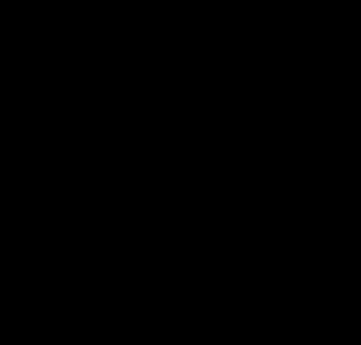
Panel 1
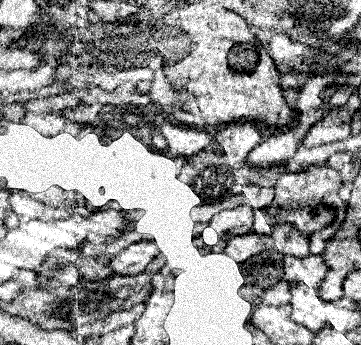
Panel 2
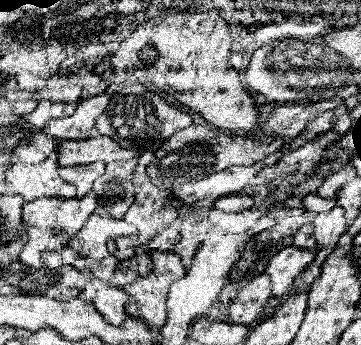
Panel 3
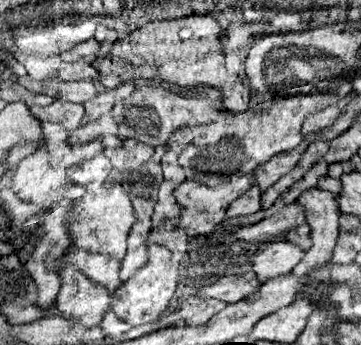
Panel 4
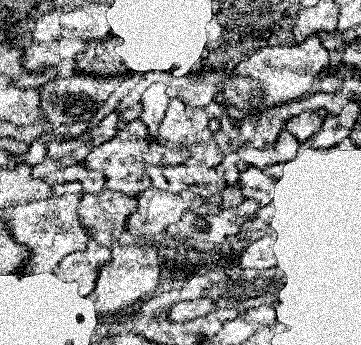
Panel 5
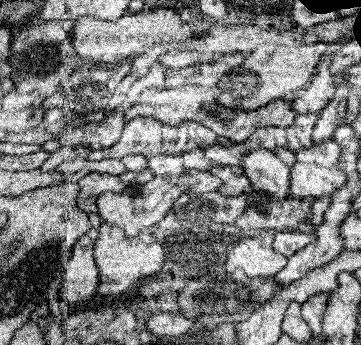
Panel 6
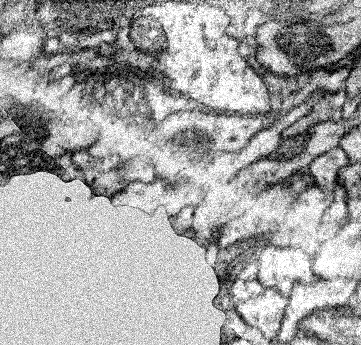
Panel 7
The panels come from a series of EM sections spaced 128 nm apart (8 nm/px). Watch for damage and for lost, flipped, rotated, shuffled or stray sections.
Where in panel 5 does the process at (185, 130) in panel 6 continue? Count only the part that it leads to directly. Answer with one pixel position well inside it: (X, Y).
(122, 160)

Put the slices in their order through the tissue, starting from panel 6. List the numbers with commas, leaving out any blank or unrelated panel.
6, 5, 4, 3, 7, 2

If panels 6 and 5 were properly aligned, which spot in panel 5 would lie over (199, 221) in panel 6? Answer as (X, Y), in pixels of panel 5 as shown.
(188, 235)

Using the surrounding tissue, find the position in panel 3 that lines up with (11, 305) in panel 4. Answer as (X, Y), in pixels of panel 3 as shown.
(30, 293)

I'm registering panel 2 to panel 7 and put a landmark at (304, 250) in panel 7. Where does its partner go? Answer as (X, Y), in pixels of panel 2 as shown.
(301, 244)

